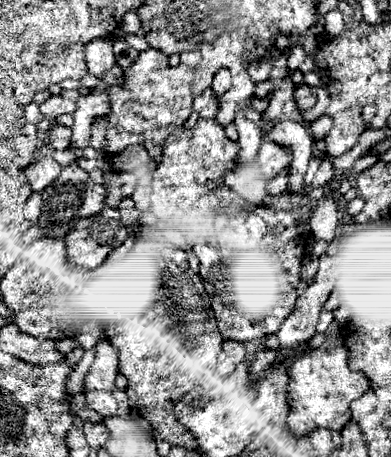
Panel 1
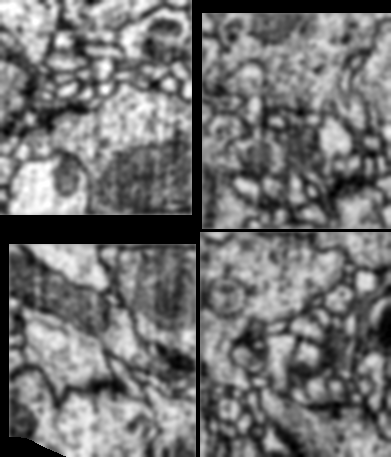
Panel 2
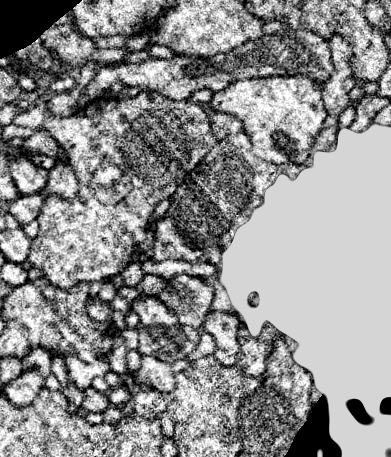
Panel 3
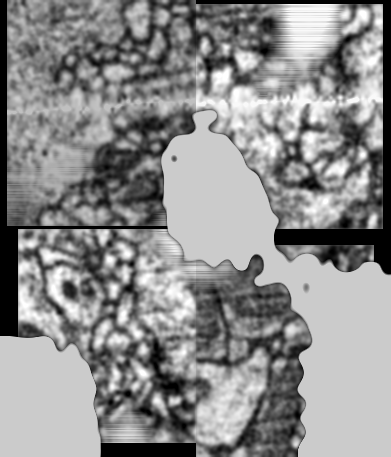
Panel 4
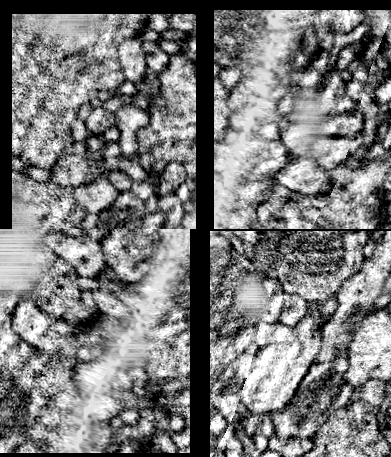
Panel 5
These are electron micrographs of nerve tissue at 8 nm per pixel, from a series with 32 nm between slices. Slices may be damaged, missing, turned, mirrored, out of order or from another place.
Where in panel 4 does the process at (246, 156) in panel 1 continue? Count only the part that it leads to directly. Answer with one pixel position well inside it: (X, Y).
(290, 124)

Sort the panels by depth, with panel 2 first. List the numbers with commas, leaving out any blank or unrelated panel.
2, 4, 3, 5, 1

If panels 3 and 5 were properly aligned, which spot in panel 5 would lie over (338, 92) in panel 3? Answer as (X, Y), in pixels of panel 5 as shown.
(260, 429)

